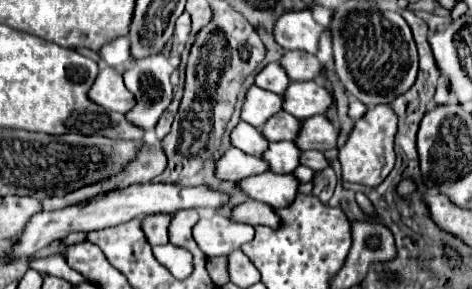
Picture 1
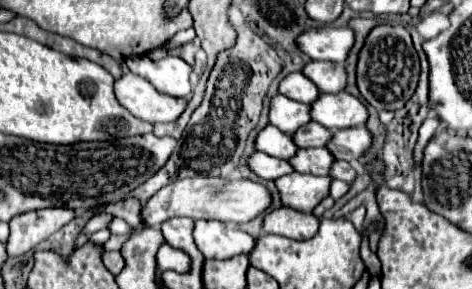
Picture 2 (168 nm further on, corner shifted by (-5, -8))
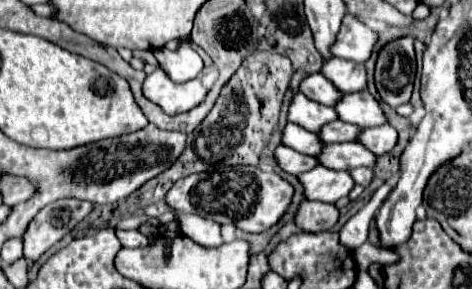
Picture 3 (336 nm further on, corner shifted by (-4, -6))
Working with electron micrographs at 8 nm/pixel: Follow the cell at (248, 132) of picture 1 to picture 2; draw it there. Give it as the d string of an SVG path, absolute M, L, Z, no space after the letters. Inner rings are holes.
M266 126L258 134L256 148L270 154L270 156L278 156L278 158L284 158L284 160L290 160L298 152L298 146L292 140L292 136L284 134L282 130L278 130L274 126Z

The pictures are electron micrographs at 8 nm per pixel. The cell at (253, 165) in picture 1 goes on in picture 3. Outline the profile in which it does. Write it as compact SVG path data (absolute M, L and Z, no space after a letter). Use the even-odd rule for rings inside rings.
M277 146L275 152L273 152L273 156L275 156L277 166L279 166L283 172L293 174L293 176L297 176L297 174L301 174L301 172L307 172L307 170L311 170L313 166L317 166L317 158L315 158L315 156L299 154L299 152L295 152L295 150L287 148L287 146Z

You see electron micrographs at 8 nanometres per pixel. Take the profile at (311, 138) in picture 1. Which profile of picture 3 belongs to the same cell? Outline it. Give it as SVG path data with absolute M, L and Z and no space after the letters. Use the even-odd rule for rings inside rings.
M389 124L365 128L365 130L361 130L361 138L357 138L357 142L361 142L367 150L373 150L373 154L381 156L381 154L393 150L393 146L397 144L397 132Z

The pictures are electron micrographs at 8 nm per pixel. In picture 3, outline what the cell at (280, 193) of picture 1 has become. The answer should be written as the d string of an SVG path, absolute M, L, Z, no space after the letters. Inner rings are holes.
M315 166L309 172L303 172L297 176L297 180L303 184L303 194L307 200L319 200L319 202L337 202L339 198L327 198L327 196L347 196L353 188L353 178L349 172L335 172L325 166Z

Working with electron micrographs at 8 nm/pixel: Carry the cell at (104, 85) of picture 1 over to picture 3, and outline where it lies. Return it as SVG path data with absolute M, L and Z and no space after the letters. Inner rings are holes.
M157 68L145 78L143 94L145 98L151 98L153 104L161 106L165 114L175 116L197 106L205 98L207 88L199 80L189 80L185 84L169 82L167 74Z

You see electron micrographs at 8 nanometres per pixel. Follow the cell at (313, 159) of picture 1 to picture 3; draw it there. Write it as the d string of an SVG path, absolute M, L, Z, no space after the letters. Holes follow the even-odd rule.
M361 166L357 170L349 170L349 174L351 174L351 178L355 178L355 184L361 184L361 186L367 186L373 178L373 170L365 168L365 166Z

